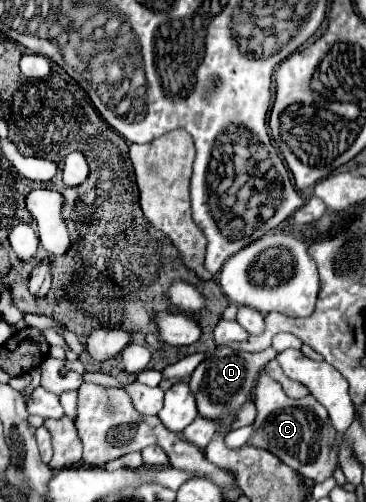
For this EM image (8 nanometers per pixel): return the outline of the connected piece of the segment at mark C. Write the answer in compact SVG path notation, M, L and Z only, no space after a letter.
M261 371L255 387L255 407L257 407L255 433L249 439L249 445L269 449L285 465L293 467L301 477L313 483L325 481L333 475L337 467L335 447L337 431L329 425L329 415L325 407L313 395L307 395L303 399L289 399L283 393L281 385L267 377L265 371Z

